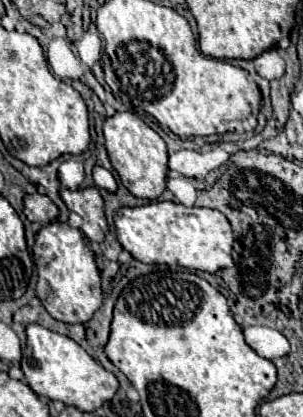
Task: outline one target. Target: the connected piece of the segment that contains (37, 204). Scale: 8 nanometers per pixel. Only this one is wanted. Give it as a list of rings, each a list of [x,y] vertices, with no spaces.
[[[27,195],[25,197],[25,209],[23,209],[25,217],[33,223],[41,223],[41,225],[49,225],[57,219],[59,209],[55,207],[55,203],[47,197],[47,195]]]

